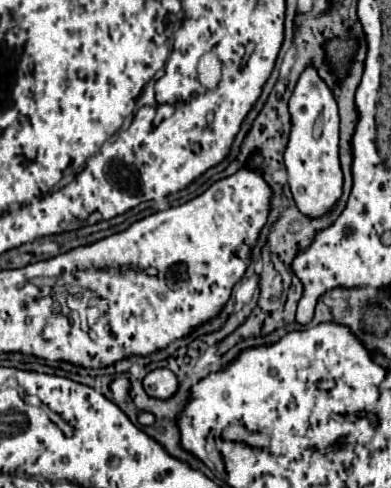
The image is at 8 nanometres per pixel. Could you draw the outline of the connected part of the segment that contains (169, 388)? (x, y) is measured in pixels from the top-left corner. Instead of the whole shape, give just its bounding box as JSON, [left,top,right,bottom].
[143,369,177,399]

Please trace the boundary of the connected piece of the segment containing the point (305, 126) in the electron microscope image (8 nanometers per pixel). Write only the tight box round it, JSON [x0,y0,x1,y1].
[285,67,343,217]

